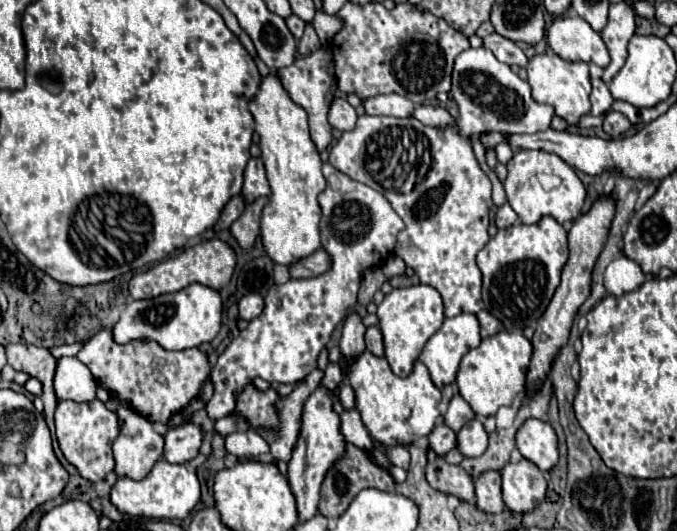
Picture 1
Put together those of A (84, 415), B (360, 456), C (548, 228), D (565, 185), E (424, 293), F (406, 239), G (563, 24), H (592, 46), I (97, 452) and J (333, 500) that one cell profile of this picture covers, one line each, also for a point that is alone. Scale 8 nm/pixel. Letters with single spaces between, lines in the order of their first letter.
A I
B J
C
D
E
F
G H

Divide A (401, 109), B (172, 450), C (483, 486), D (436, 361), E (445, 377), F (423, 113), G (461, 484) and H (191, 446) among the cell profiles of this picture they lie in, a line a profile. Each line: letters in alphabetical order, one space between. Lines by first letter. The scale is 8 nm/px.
A
B H
C
D E
F
G

